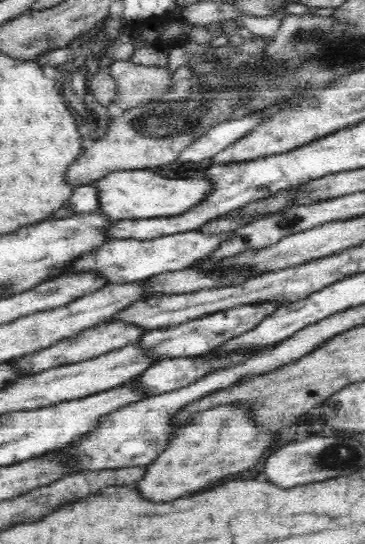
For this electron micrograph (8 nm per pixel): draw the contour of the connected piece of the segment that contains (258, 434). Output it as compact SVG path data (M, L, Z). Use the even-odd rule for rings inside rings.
M240 402L194 414L189 424L178 428L163 452L147 466L144 476L135 482L136 488L147 500L160 502L196 492L230 474L242 474L258 462L272 438L276 438L276 434L256 430L251 413L251 402Z

